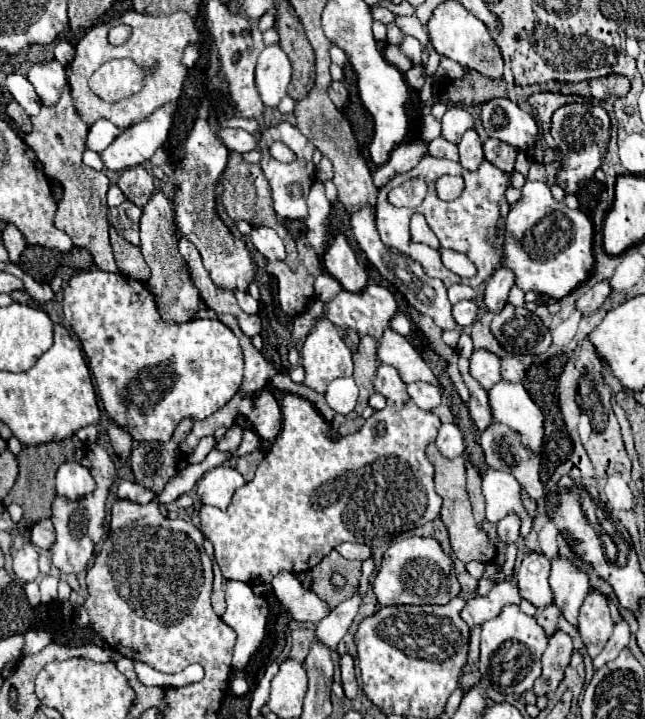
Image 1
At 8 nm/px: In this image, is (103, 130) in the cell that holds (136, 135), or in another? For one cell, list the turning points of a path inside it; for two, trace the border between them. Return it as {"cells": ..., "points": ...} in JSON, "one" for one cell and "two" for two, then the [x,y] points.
{"cells":"two","points":[[100,153],[125,130]]}

